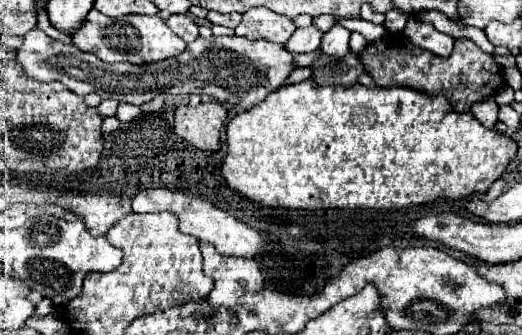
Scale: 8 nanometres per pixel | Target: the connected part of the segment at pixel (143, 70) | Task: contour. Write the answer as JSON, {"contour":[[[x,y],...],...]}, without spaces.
{"contour":[[[38,28],[24,36],[22,46],[16,50],[16,60],[28,78],[40,82],[58,80],[82,96],[88,92],[100,92],[102,98],[142,106],[160,92],[206,94],[218,102],[240,106],[242,110],[250,110],[260,104],[270,92],[278,90],[296,68],[294,54],[282,44],[272,44],[270,40],[248,40],[246,36],[212,36],[208,40],[196,38],[178,58],[168,58],[154,64],[108,64],[72,44],[52,40]]]}

